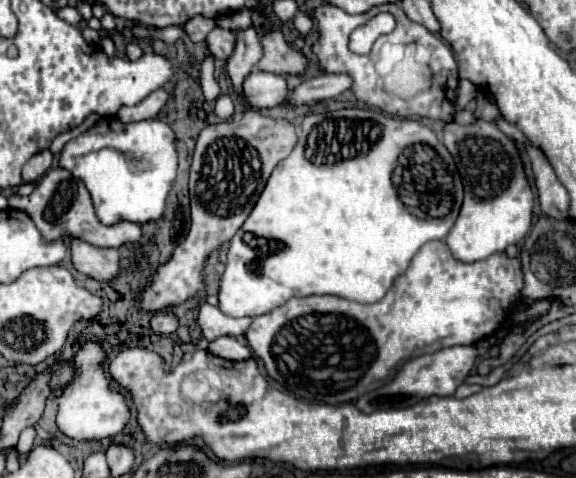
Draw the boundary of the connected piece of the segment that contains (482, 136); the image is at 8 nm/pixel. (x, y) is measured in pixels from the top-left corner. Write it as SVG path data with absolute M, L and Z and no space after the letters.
M477 118L473 124L467 124L467 126L457 124L455 120L447 122L443 126L443 144L451 152L455 164L457 164L457 170L461 174L463 186L465 186L465 200L463 200L461 212L457 216L457 224L445 238L453 256L457 256L457 260L461 260L461 262L477 262L477 260L489 258L493 252L505 250L509 244L519 244L527 236L527 232L533 224L535 194L527 180L525 166L519 156L519 148L515 144L515 140L509 138L507 134L503 134L493 122Z

